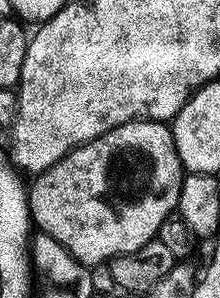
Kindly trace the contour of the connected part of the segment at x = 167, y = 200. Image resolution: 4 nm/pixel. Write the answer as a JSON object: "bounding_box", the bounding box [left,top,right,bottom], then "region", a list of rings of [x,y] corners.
{"bounding_box":[27,120,185,266],"region":[[[131,120],[127,124],[117,126],[105,134],[93,138],[89,143],[83,144],[79,148],[72,148],[69,154],[62,156],[53,166],[49,166],[44,172],[38,173],[32,179],[35,181],[32,184],[30,181],[29,184],[27,208],[31,211],[32,225],[38,231],[49,234],[49,238],[57,238],[57,242],[61,242],[61,246],[65,246],[65,250],[69,250],[69,254],[73,254],[73,258],[77,258],[81,263],[88,266],[96,266],[95,264],[106,265],[114,256],[129,254],[133,250],[141,250],[141,246],[145,246],[145,242],[149,242],[158,237],[161,222],[165,222],[167,217],[178,209],[179,195],[181,194],[184,175],[185,169],[175,149],[170,127],[166,123],[158,120]]]}

